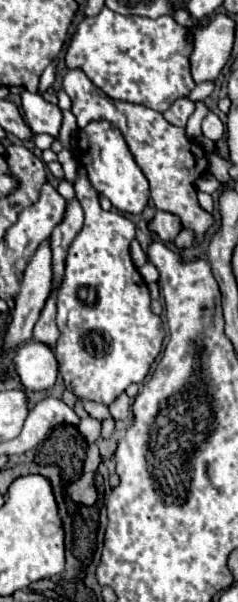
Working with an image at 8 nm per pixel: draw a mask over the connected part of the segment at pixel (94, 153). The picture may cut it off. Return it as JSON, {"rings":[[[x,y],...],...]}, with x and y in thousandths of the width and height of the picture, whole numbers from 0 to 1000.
{"rings":[[[382,201],[366,211],[332,214],[324,221],[324,244],[315,244],[332,271],[357,277],[366,294],[408,317],[408,324],[450,327],[483,347],[508,354],[592,354],[626,334],[626,304],[584,274],[567,271],[525,228],[500,214],[483,214],[458,201]]]}

